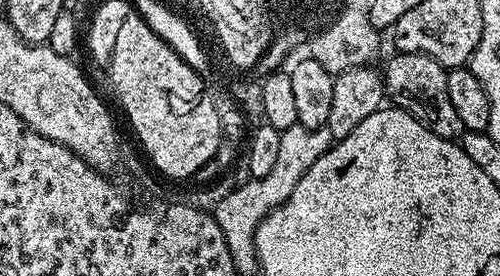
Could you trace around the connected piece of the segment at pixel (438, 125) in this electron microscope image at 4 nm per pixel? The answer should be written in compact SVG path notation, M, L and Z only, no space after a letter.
M395 53L392 56L387 63L387 68L382 68L381 71L386 98L394 106L409 113L417 121L421 121L421 125L425 125L425 129L429 129L437 137L458 140L464 129L461 125L461 117L457 117L452 103L449 102L448 68L440 65L433 57L421 53L404 55Z

